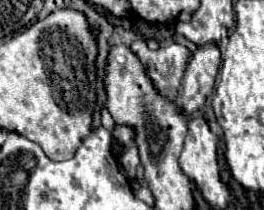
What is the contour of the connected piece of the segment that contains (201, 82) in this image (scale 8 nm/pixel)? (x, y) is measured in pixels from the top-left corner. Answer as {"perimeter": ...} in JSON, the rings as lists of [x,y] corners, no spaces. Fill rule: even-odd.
{"perimeter":[[[215,43],[199,45],[197,51],[191,55],[183,77],[183,93],[179,95],[179,105],[187,115],[197,111],[205,103],[207,95],[213,91],[219,63],[221,53]]]}

